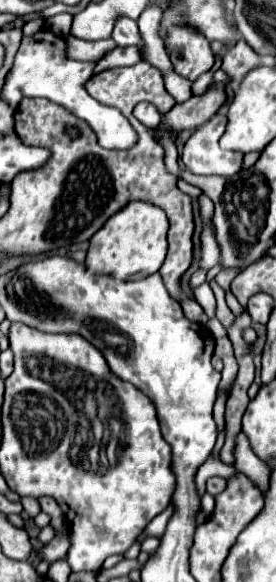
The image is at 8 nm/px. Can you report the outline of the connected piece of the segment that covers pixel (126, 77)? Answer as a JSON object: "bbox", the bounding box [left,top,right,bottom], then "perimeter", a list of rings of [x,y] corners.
{"bbox":[84,62,176,128],"perimeter":[[[138,62],[134,66],[122,66],[122,68],[110,68],[106,72],[94,74],[86,82],[84,88],[100,104],[104,104],[104,106],[116,106],[128,118],[128,122],[134,128],[136,128],[136,118],[132,118],[132,110],[134,110],[134,106],[138,102],[142,102],[142,100],[152,102],[162,114],[168,112],[168,108],[176,104],[176,100],[170,96],[170,92],[166,92],[166,86],[164,86],[164,80],[162,80],[162,72],[158,72],[158,68],[154,68],[148,62]]]}

